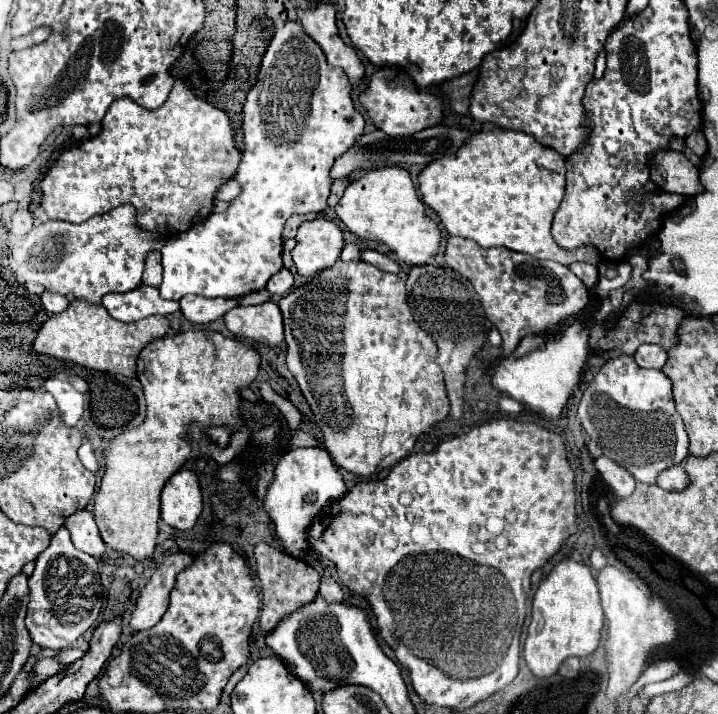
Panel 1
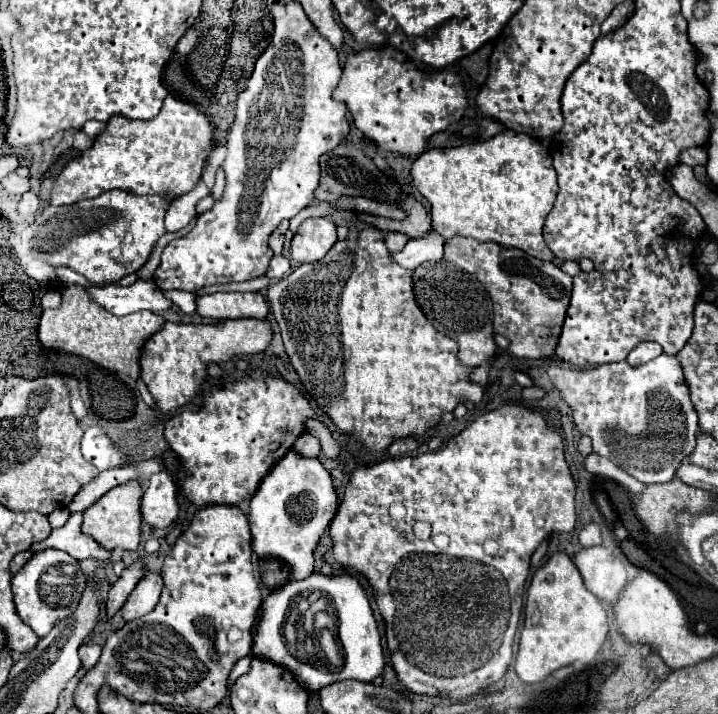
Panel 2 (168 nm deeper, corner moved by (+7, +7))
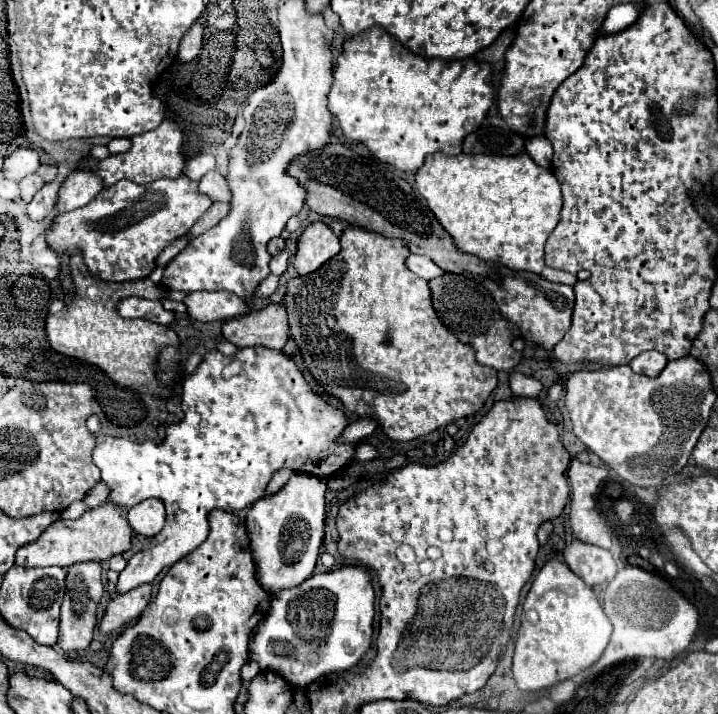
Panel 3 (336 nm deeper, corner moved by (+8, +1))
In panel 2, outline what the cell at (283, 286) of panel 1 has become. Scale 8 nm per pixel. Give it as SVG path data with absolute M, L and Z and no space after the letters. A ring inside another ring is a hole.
M274 255L272 261L270 261L270 267L268 267L268 277L272 281L278 281L282 277L286 277L290 273L290 261L284 257L284 255Z

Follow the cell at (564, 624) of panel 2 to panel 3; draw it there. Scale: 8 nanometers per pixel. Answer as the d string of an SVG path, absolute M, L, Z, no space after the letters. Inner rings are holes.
M547 561L535 577L521 615L513 655L513 677L521 691L539 691L589 669L605 651L611 623L595 593L565 563Z

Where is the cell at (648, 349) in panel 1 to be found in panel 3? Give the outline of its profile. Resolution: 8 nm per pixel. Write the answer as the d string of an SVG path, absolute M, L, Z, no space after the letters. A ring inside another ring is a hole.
M645 351L629 363L629 367L635 373L643 373L643 375L649 375L649 377L657 377L663 371L665 365L667 365L667 357L659 351Z

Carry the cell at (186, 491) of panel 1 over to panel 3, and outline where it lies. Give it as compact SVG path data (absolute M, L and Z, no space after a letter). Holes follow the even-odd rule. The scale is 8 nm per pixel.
M147 499L127 511L127 521L135 533L155 537L165 525L165 505L159 499Z

